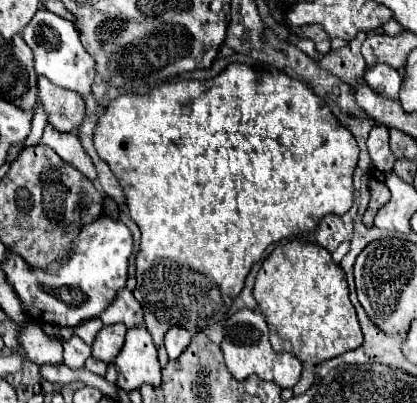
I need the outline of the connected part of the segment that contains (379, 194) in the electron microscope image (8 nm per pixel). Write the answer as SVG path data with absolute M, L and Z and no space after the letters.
M374 177L370 179L368 187L370 187L370 203L368 203L368 209L366 209L364 217L362 217L362 223L364 223L366 227L372 227L372 225L374 225L374 217L376 217L378 209L380 209L380 207L384 207L384 205L388 203L388 199L390 199L390 191L386 189L386 185L384 185L384 183L376 181Z

